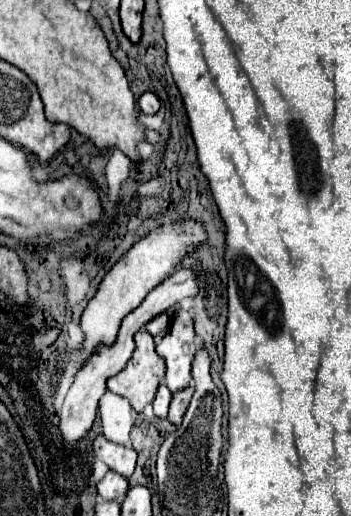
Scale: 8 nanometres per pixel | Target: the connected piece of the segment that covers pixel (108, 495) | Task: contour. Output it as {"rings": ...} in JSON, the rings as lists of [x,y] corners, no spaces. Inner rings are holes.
{"rings":[[[107,471],[107,475],[97,483],[97,493],[103,499],[123,499],[127,489],[129,489],[129,481],[125,481],[121,475],[113,471]]]}

